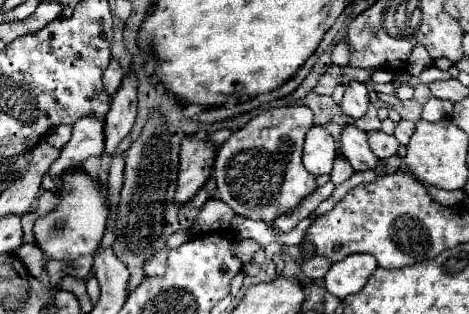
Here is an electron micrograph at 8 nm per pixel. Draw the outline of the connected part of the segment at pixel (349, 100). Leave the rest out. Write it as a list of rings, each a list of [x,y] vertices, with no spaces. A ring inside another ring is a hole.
[[[353,79],[345,85],[345,95],[343,95],[343,113],[349,115],[349,117],[363,117],[365,111],[367,111],[367,103],[369,103],[369,97],[367,97],[367,87],[365,83]]]

